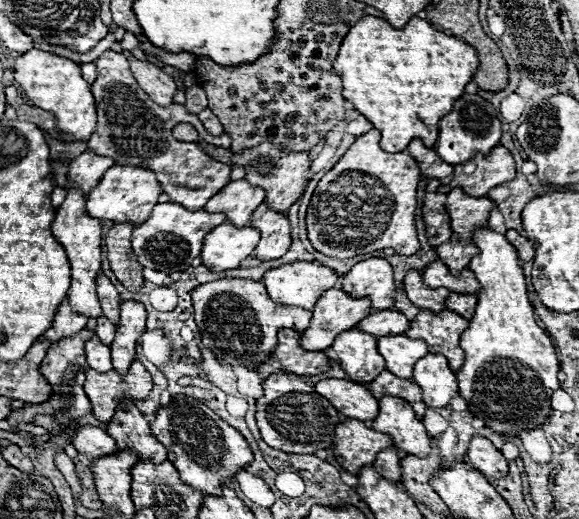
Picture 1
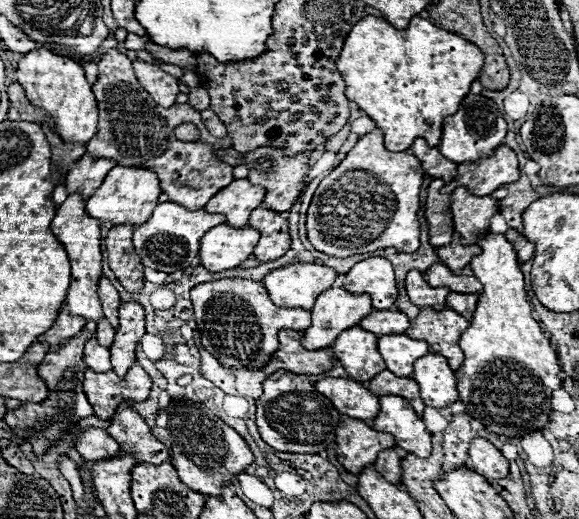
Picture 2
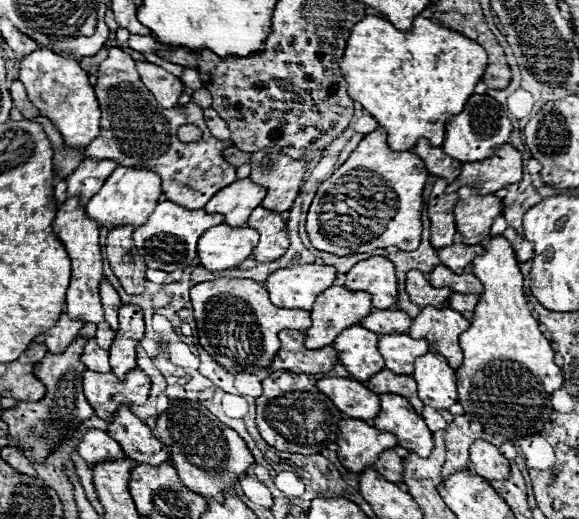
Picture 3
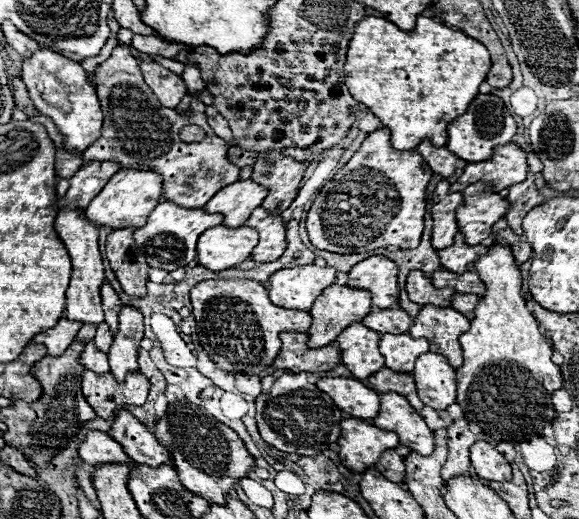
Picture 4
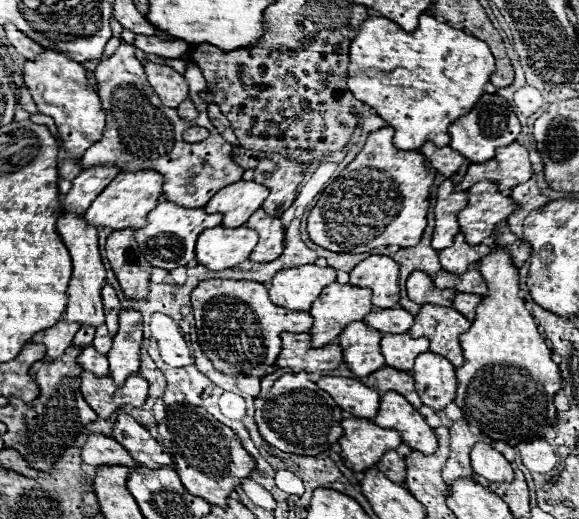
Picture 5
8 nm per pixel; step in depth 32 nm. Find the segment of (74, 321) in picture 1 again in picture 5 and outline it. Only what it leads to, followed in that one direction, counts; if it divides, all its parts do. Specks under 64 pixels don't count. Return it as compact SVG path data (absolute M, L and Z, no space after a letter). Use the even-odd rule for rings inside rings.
M60 320L56 326L44 330L44 346L48 358L58 358L64 354L64 350L72 344L76 332L80 330L80 324L76 322L64 322Z

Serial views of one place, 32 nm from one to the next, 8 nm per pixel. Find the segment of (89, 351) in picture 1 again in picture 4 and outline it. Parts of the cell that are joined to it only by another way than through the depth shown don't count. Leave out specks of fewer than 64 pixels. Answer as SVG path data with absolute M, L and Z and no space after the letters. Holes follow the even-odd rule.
M90 340L86 346L84 346L84 352L80 354L80 364L84 364L86 370L92 370L96 374L106 374L110 372L110 366L108 366L108 354L98 350L94 340Z

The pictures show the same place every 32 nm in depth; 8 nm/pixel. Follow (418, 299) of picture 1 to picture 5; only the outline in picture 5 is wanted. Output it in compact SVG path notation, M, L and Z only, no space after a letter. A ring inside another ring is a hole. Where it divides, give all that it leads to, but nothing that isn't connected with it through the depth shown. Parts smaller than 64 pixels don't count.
M412 272L406 282L408 298L416 304L438 304L438 306L452 306L452 298L456 290L440 290L434 286L432 278L424 272Z

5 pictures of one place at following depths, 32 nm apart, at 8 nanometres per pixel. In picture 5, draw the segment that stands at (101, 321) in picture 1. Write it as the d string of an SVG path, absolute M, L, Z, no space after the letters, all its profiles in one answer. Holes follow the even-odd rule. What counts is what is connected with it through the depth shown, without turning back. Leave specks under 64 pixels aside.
M98 326L96 328L96 336L94 336L94 348L100 352L100 354L108 354L110 350L110 344L112 344L112 336L108 334L108 328L106 326Z

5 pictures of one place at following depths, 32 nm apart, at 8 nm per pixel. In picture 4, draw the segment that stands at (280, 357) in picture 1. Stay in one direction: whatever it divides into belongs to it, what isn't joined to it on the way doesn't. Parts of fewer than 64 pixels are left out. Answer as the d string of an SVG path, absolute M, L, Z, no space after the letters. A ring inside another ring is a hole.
M282 332L280 334L282 348L272 364L274 370L286 368L292 372L328 372L340 364L338 348L324 346L324 348L308 348L306 334L302 332Z

